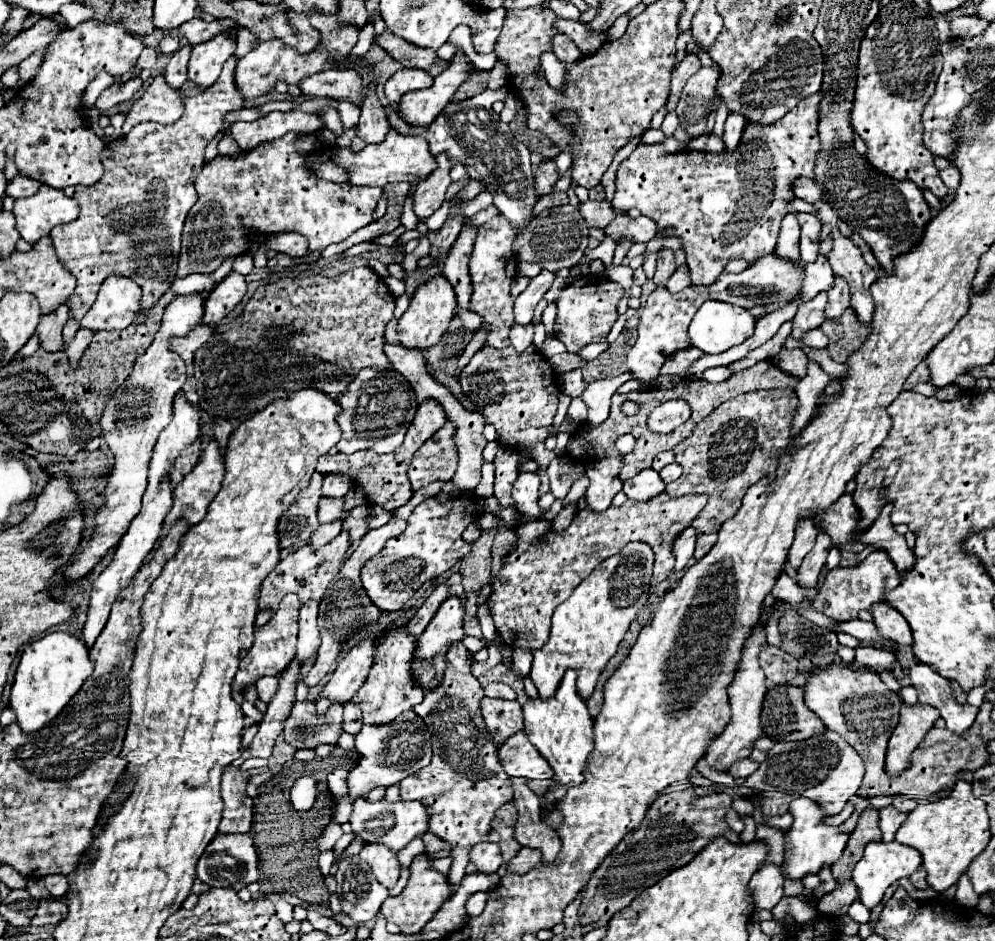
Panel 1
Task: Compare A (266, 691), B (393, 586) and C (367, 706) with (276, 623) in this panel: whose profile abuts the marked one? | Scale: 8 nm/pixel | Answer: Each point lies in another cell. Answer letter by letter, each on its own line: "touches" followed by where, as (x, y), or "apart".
A: touches (264, 676)
B: apart
C: apart

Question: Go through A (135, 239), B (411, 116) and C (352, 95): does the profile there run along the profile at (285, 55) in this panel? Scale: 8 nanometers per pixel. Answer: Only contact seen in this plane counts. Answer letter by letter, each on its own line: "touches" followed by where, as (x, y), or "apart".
A: touches (236, 82)
B: apart
C: touches (320, 72)

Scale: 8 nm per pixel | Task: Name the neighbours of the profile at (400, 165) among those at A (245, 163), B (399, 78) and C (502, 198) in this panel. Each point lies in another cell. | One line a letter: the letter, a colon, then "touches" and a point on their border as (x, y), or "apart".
A: touches (363, 185)
B: apart
C: touches (414, 135)

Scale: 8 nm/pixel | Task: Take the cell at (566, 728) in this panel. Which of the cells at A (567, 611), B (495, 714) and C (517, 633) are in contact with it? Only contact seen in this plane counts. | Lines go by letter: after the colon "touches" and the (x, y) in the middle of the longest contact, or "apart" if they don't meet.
A: touches (560, 682)
B: touches (523, 718)
C: apart

